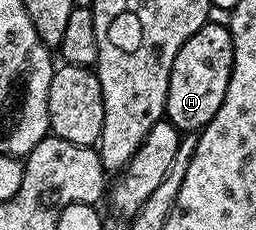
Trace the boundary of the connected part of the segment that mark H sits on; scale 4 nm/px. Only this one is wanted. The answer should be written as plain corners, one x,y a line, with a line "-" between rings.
207,22
201,26
191,38
179,49
179,57
175,57
175,65
171,65
171,81
167,89
167,105
165,106
165,119
174,123
182,133
197,133
206,127
219,113
219,105
223,105
223,97
227,93
227,85
233,68
233,38
228,26

